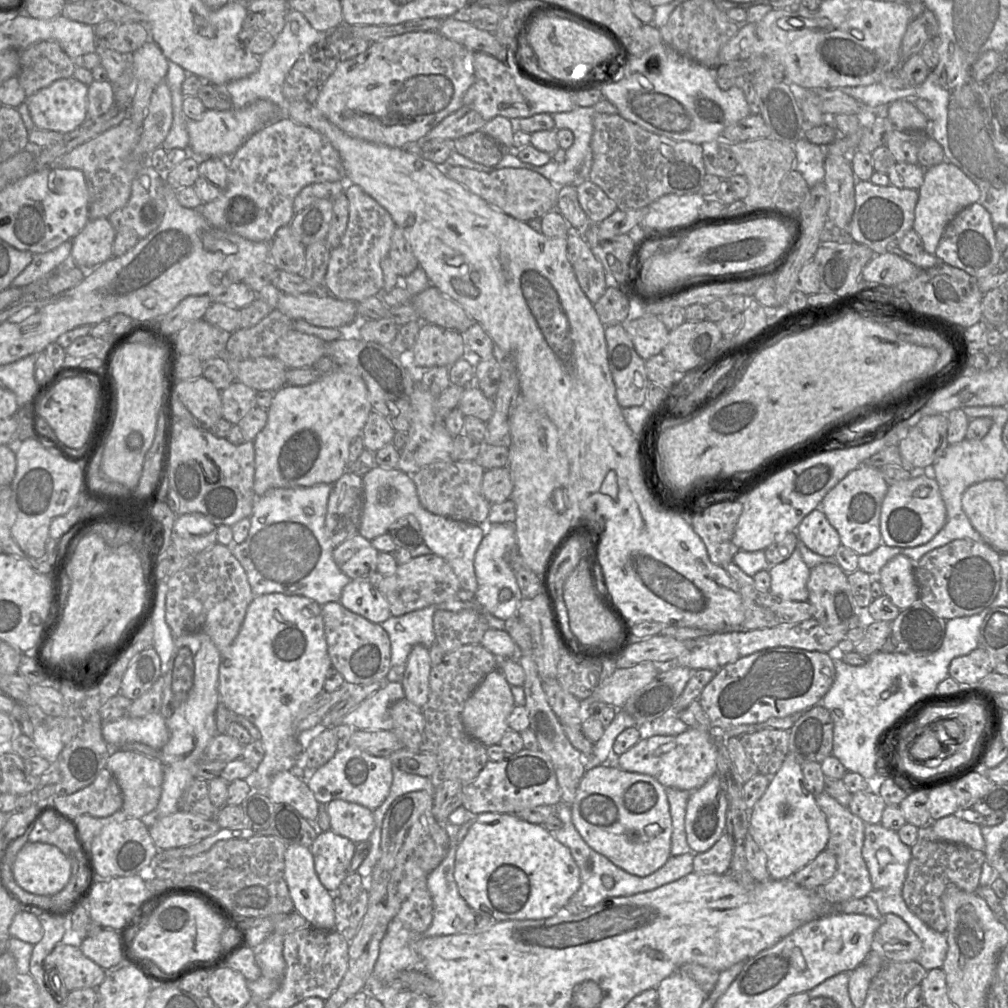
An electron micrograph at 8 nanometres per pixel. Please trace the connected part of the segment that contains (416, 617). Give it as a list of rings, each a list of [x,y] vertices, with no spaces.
[[[456,597],[440,604],[431,605],[423,609],[415,610],[401,616],[390,616],[386,621],[380,623],[381,627],[387,632],[391,645],[391,666],[405,665],[407,658],[416,644],[421,644],[427,648],[435,643],[435,633],[433,627],[433,617],[437,610],[458,612],[465,609],[479,610],[485,613],[488,626],[493,629],[505,630],[505,621],[486,613],[474,599],[461,601]]]

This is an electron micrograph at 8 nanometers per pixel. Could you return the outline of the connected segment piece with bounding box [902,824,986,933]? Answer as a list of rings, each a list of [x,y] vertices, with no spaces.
[[[932,824],[918,828],[917,841],[911,847],[911,859],[902,888],[907,907],[930,928],[945,933],[947,918],[942,904],[943,893],[948,887],[958,887],[965,892],[975,893],[980,885],[985,861],[983,851],[939,838],[934,833]]]

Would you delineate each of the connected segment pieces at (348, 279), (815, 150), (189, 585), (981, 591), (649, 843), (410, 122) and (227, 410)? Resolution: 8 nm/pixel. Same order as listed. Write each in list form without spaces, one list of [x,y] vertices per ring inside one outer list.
[[[348,183],[345,194],[349,201],[349,220],[340,245],[331,249],[325,284],[340,300],[358,303],[383,293],[381,261],[388,256],[396,227],[391,215],[360,186]]]
[[[801,137],[795,143],[795,169],[803,175],[810,188],[824,180],[827,146],[814,144],[805,137]]]
[[[216,543],[206,551],[185,556],[182,568],[168,579],[167,585],[165,618],[173,638],[191,633],[205,633],[211,638],[218,651],[225,653],[237,637],[248,606],[255,597],[245,570],[233,556],[231,550],[227,546]]]
[[[968,538],[927,552],[915,568],[919,600],[945,620],[982,612],[995,600],[1000,589],[1000,555],[984,541]]]
[[[612,766],[587,768],[569,808],[572,823],[588,846],[630,874],[648,876],[671,856],[673,829],[666,790],[650,775]]]
[[[437,31],[408,32],[371,43],[369,48],[358,56],[340,61],[328,80],[321,86],[320,94],[314,103],[316,108],[334,125],[348,135],[374,144],[394,148],[406,148],[413,143],[419,143],[445,117],[461,108],[463,97],[474,82],[474,52],[465,46],[442,36]]]
[[[237,380],[221,393],[222,416],[233,425],[238,424],[243,417],[257,407],[257,391]]]

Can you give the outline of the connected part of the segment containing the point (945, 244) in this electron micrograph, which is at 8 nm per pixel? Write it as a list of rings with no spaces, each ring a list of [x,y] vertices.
[[[976,202],[964,209],[949,222],[934,255],[942,262],[959,268],[975,278],[986,276],[1001,260],[995,238],[996,226],[990,213]]]

